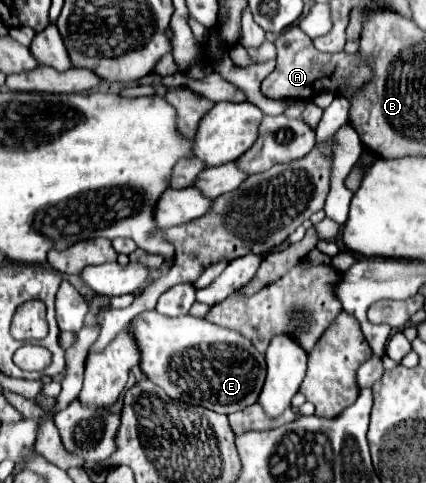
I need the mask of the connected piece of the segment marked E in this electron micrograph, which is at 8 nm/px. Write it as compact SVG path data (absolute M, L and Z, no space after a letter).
M156 310L142 312L142 316L132 320L130 328L142 348L142 360L140 360L142 372L154 384L164 388L170 398L182 400L188 404L198 404L218 414L232 414L232 412L244 410L258 400L258 394L266 380L266 360L264 360L264 354L260 354L254 348L254 344L240 332L216 326L204 318L194 318L194 316L170 318L170 316L158 314Z

